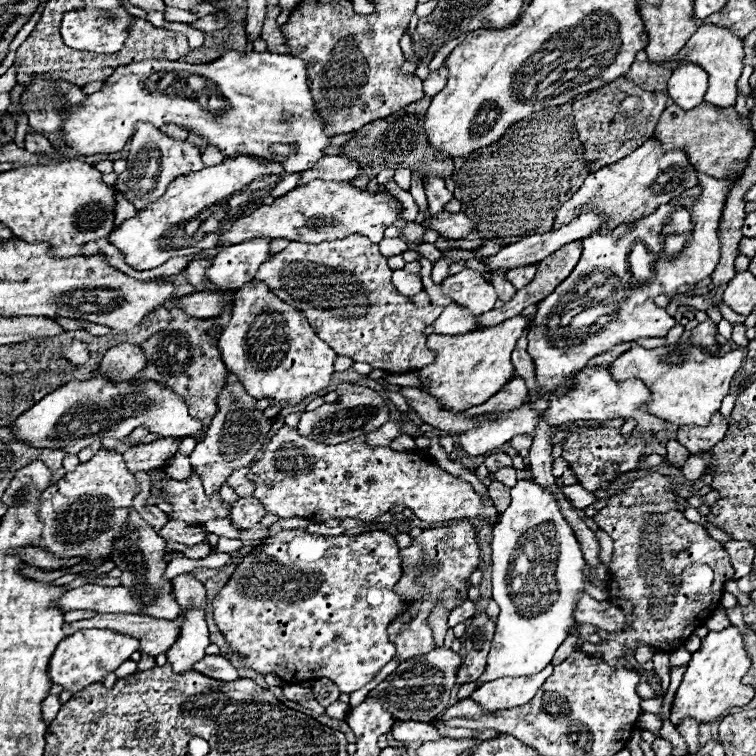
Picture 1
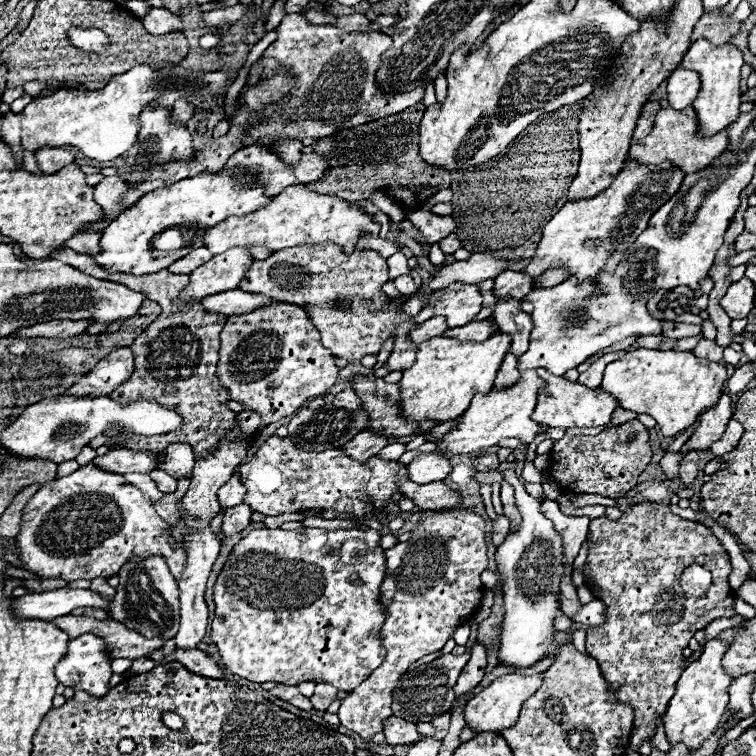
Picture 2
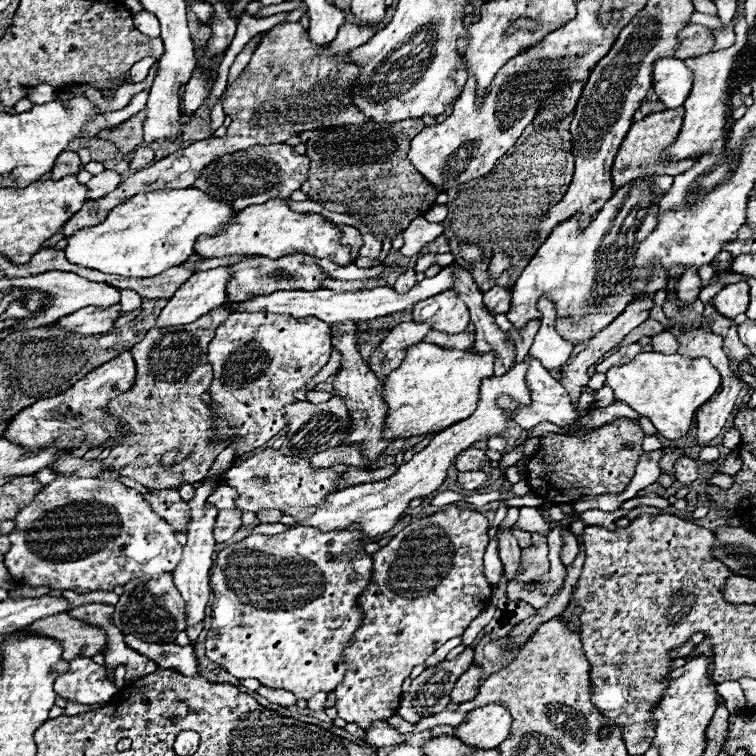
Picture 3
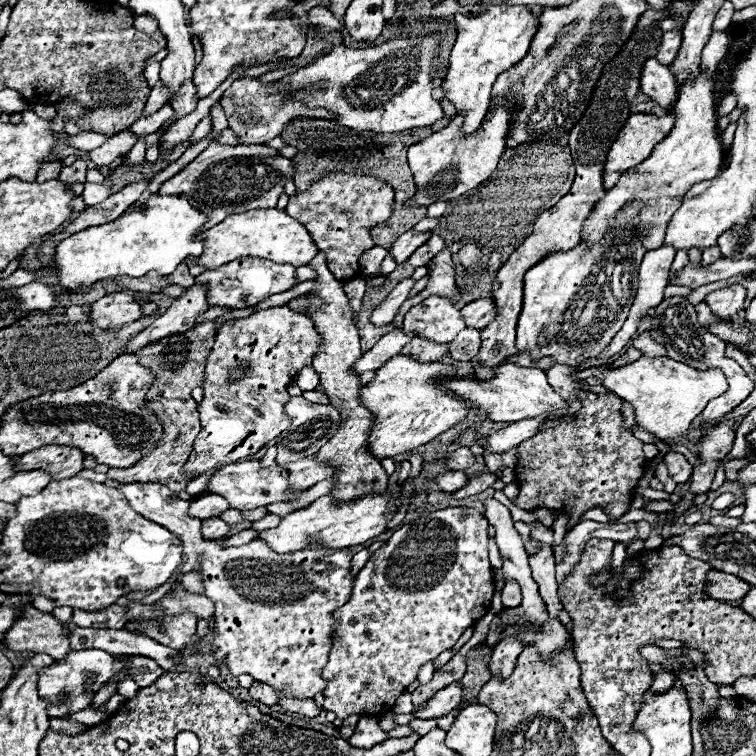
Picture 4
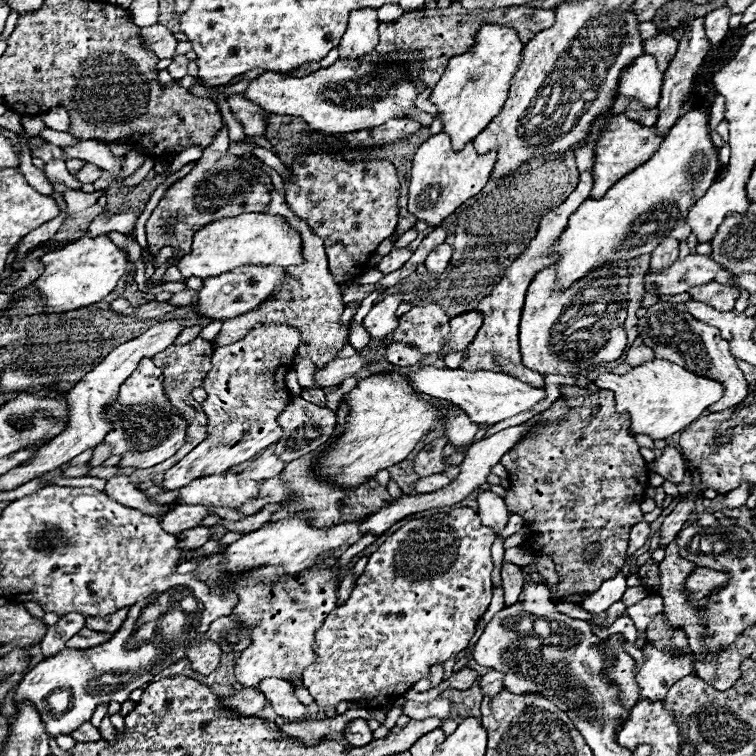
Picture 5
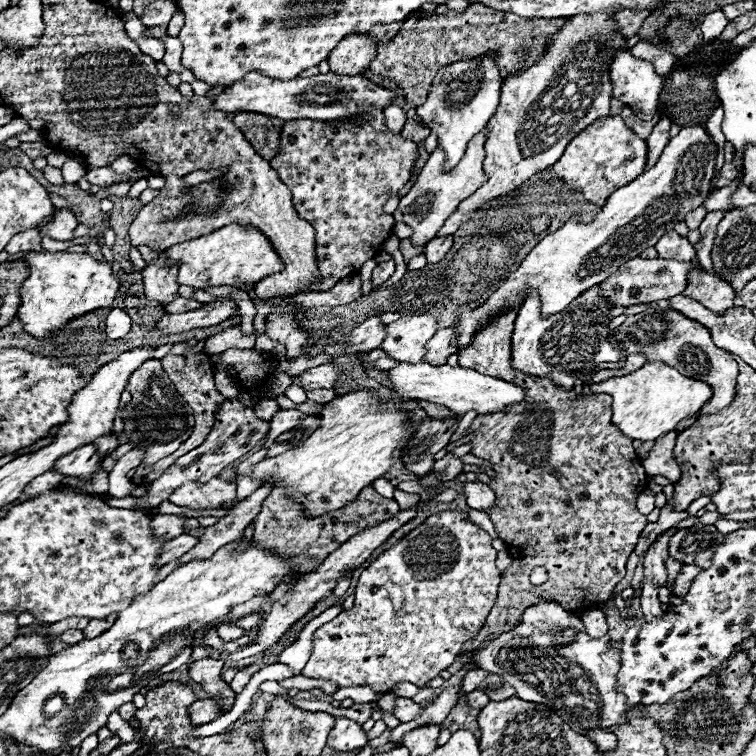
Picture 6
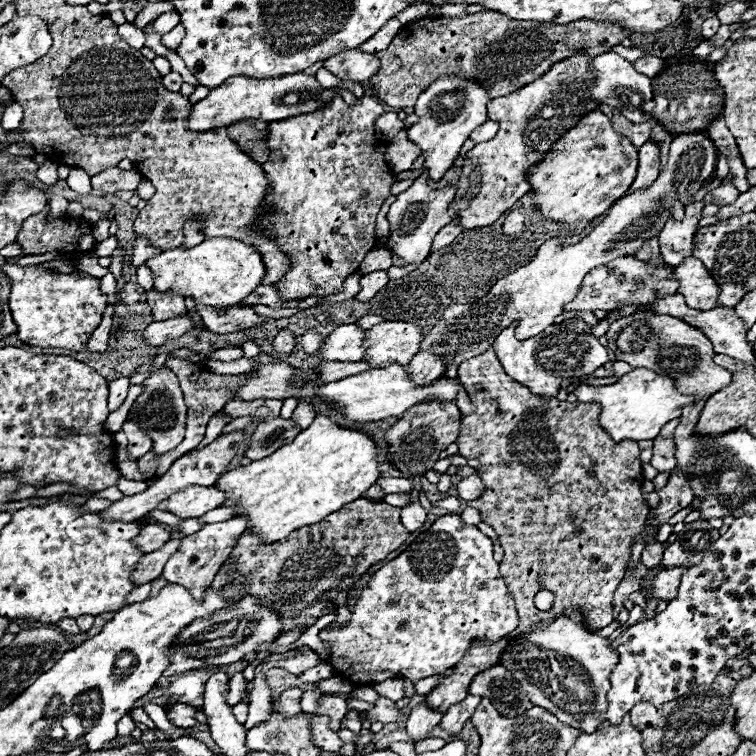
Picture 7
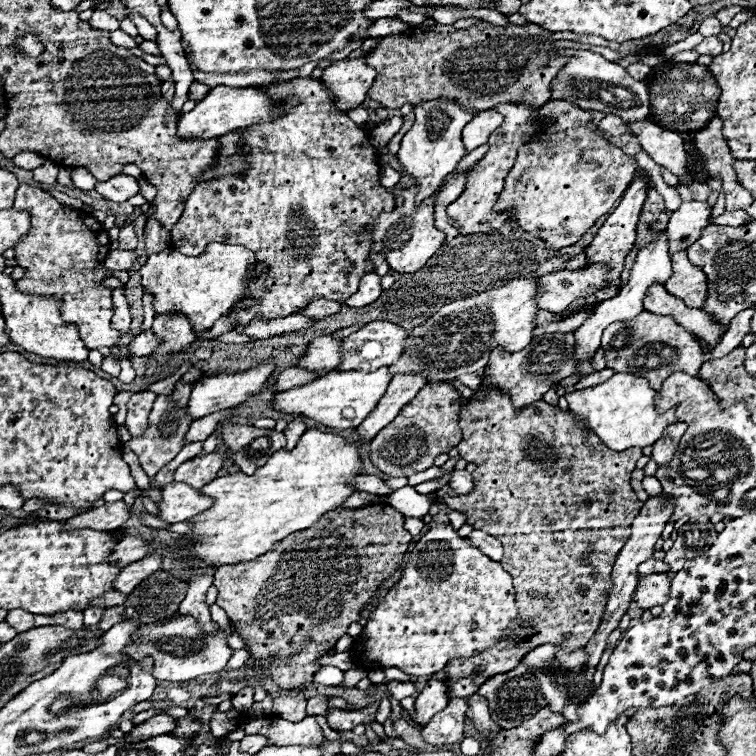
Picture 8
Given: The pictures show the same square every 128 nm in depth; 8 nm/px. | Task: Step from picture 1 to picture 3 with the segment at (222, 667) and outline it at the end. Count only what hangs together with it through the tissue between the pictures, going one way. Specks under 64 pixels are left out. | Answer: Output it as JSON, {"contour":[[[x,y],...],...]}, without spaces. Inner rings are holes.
{"contour":[[[124,636],[124,642],[128,648],[154,660],[158,664],[158,668],[176,670],[176,672],[182,672],[184,676],[198,676],[192,644],[190,646],[154,644],[154,642],[144,642],[140,638],[134,638],[134,636]]]}

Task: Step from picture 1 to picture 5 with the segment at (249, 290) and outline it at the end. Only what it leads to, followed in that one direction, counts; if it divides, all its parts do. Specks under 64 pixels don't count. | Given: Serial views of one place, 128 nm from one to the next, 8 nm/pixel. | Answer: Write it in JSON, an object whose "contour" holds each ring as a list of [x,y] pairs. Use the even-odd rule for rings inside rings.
{"contour":[[[270,324],[250,330],[248,336],[240,342],[214,350],[212,370],[202,384],[202,388],[208,392],[208,398],[204,400],[208,436],[164,474],[164,482],[160,484],[162,490],[178,490],[200,476],[226,472],[228,468],[254,458],[270,444],[280,440],[282,428],[276,424],[276,416],[290,402],[284,376],[292,366],[298,344],[300,332],[296,328]]]}

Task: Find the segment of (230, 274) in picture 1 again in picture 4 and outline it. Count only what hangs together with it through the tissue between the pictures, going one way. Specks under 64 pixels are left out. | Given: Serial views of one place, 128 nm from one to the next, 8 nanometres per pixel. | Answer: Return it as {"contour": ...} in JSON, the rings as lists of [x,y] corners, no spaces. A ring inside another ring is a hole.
{"contour":[[[194,284],[182,298],[178,298],[160,318],[156,318],[150,326],[146,326],[140,334],[136,334],[120,354],[136,354],[140,348],[160,342],[166,336],[180,334],[192,328],[196,316],[208,310],[206,302],[206,286]]]}

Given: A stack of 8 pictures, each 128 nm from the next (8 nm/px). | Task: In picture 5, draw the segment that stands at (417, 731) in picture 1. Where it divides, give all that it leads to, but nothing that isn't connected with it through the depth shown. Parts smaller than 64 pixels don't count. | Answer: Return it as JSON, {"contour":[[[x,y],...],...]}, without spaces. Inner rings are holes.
{"contour":[[[356,718],[350,722],[350,728],[344,728],[344,740],[350,744],[350,746],[366,746],[372,742],[372,730],[368,728],[366,720],[362,718]]]}

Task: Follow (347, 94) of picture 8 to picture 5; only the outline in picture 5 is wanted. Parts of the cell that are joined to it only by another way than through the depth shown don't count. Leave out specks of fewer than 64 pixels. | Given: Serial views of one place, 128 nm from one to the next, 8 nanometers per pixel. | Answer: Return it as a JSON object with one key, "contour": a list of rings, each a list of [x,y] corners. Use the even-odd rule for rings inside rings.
{"contour":[[[356,10],[350,16],[346,34],[338,46],[338,58],[358,60],[370,54],[378,44],[378,16],[376,10]]]}

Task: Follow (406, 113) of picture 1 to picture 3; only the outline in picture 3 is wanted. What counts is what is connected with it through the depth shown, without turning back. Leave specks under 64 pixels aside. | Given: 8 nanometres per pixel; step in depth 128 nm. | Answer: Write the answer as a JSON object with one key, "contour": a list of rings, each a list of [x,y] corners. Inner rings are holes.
{"contour":[[[404,120],[400,124],[372,124],[372,122],[362,122],[362,124],[348,124],[348,126],[332,126],[332,128],[318,128],[318,130],[306,130],[300,132],[302,144],[306,144],[306,154],[310,158],[310,170],[308,170],[308,180],[300,186],[304,194],[308,194],[312,200],[318,202],[338,202],[346,204],[352,208],[348,212],[362,224],[370,228],[370,232],[380,240],[394,240],[404,228],[408,228],[410,220],[416,216],[422,216],[434,206],[434,200],[438,196],[436,188],[430,186],[416,168],[412,168],[410,160],[406,158],[410,140],[424,130],[422,120]]]}

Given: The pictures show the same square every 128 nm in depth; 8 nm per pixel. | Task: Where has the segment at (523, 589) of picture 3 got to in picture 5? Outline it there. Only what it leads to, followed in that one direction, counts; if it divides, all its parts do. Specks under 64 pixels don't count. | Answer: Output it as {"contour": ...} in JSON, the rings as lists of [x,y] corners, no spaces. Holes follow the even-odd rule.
{"contour":[[[505,562],[501,568],[501,578],[504,589],[505,606],[511,606],[518,601],[524,584],[521,568],[515,564]]]}

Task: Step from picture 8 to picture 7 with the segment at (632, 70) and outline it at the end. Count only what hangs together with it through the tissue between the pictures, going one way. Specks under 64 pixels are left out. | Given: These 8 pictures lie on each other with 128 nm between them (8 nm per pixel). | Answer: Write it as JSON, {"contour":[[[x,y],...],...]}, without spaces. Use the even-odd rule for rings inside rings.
{"contour":[[[656,56],[638,58],[638,60],[634,62],[634,68],[636,68],[640,74],[644,74],[644,76],[654,78],[654,76],[660,73],[660,58],[656,58]]]}

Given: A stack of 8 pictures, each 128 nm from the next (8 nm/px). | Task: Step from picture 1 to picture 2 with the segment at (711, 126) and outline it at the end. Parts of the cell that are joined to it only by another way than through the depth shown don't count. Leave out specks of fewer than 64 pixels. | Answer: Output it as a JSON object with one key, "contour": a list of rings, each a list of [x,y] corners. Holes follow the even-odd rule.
{"contour":[[[688,106],[682,112],[676,112],[674,108],[662,108],[656,114],[652,132],[646,138],[642,138],[642,140],[632,140],[630,142],[630,150],[628,150],[624,168],[628,166],[628,162],[634,160],[634,162],[640,162],[640,164],[670,162],[672,166],[684,170],[686,174],[704,170],[706,164],[710,164],[714,158],[718,158],[724,152],[724,148],[728,144],[728,134],[724,130],[724,132],[718,132],[716,136],[710,136],[710,138],[698,138],[696,136],[696,128],[698,128],[698,124],[696,124],[694,108]]]}

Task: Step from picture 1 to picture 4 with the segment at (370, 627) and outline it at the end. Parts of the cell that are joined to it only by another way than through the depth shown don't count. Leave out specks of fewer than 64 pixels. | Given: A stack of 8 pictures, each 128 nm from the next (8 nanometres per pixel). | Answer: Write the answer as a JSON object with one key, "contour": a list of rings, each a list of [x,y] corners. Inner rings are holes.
{"contour":[[[118,486],[118,490],[138,514],[162,524],[182,540],[182,572],[198,570],[206,596],[216,604],[212,650],[216,660],[224,662],[232,676],[250,674],[254,680],[264,682],[274,690],[290,690],[298,698],[312,698],[324,690],[326,680],[320,676],[320,670],[326,666],[332,648],[332,632],[336,626],[332,612],[348,602],[354,586],[350,574],[352,554],[346,548],[336,550],[334,554],[326,554],[326,548],[310,548],[284,556],[272,552],[262,540],[252,540],[238,548],[220,548],[216,542],[202,538],[200,520],[186,516],[188,502],[180,500],[174,492],[168,492],[166,486]]]}

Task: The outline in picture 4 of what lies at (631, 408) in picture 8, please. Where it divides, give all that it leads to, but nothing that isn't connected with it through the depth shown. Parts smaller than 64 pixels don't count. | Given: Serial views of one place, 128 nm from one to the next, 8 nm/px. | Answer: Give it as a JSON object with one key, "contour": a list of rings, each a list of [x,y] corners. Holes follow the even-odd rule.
{"contour":[[[640,358],[628,366],[608,370],[596,376],[608,392],[614,392],[634,408],[636,424],[660,440],[684,436],[690,422],[704,410],[704,406],[728,390],[726,376],[720,370],[694,370],[672,358]]]}

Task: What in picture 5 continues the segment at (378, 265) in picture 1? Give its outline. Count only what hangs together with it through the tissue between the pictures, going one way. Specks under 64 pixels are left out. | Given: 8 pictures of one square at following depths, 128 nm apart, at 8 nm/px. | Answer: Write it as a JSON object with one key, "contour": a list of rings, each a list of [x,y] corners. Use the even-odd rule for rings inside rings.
{"contour":[[[240,266],[232,272],[226,272],[224,276],[208,278],[202,288],[202,296],[198,300],[198,316],[204,318],[216,318],[216,320],[228,320],[236,318],[240,314],[246,314],[248,310],[256,308],[262,300],[266,300],[272,290],[284,282],[284,268],[276,266]]]}

